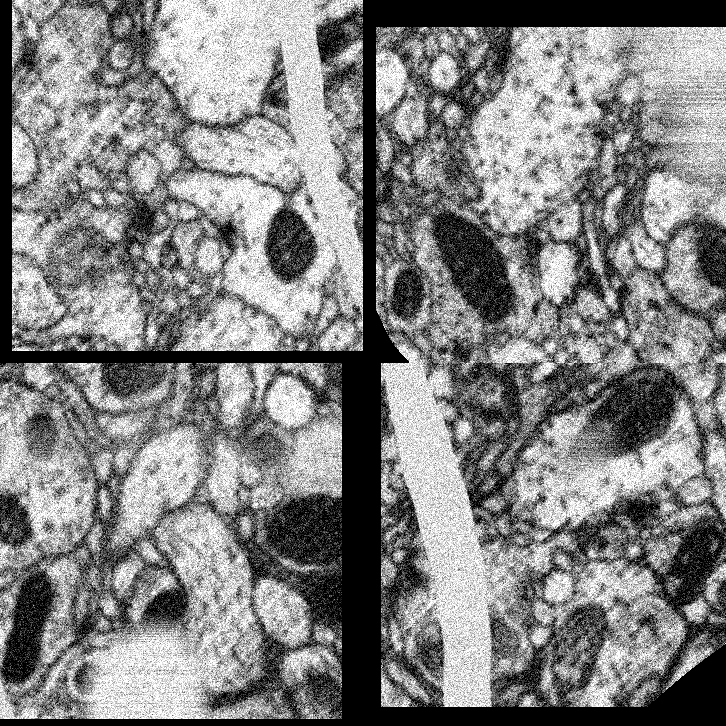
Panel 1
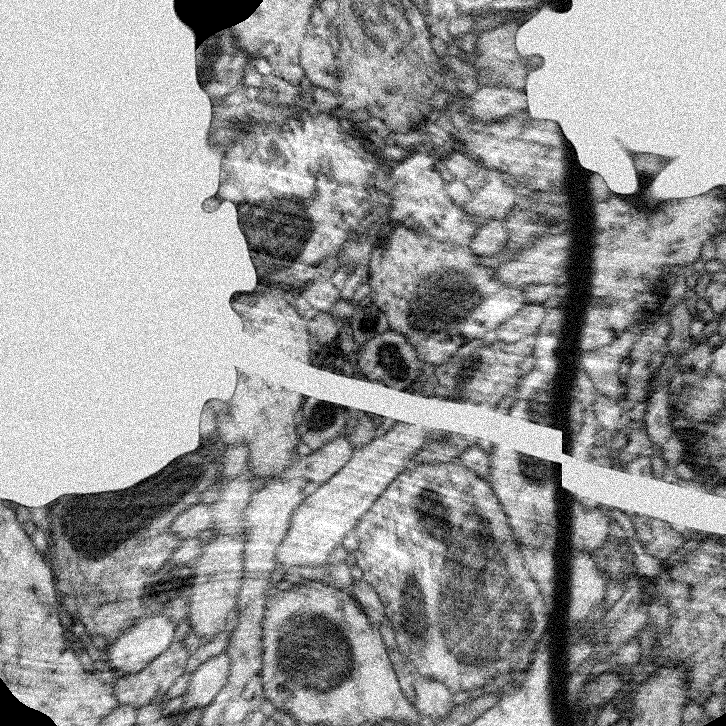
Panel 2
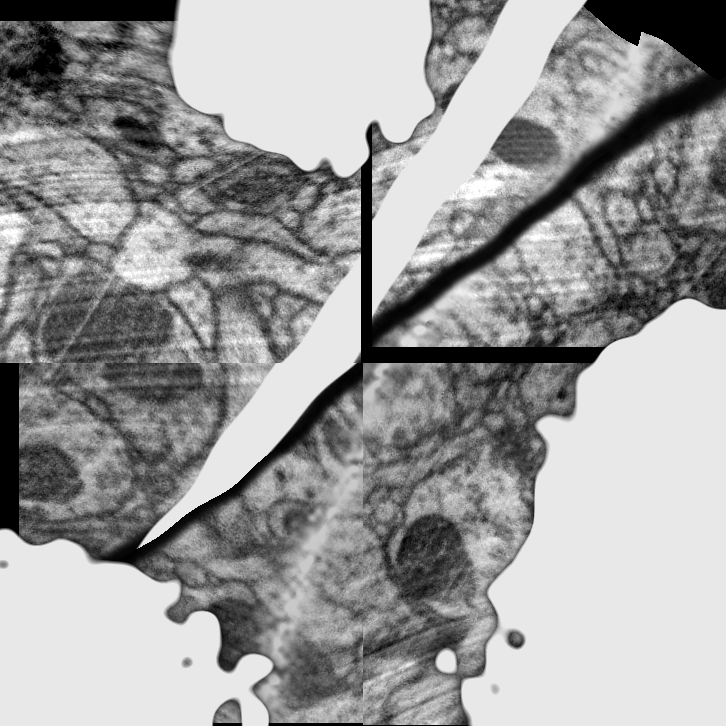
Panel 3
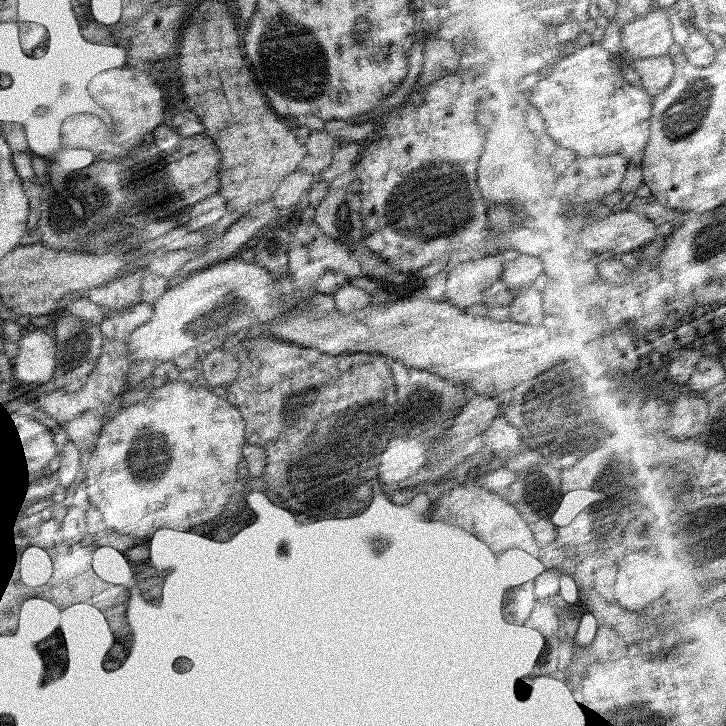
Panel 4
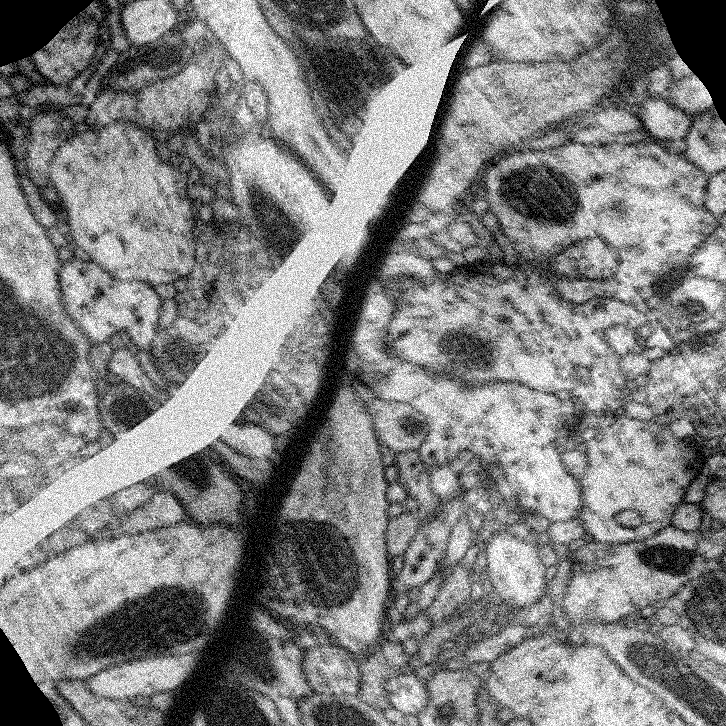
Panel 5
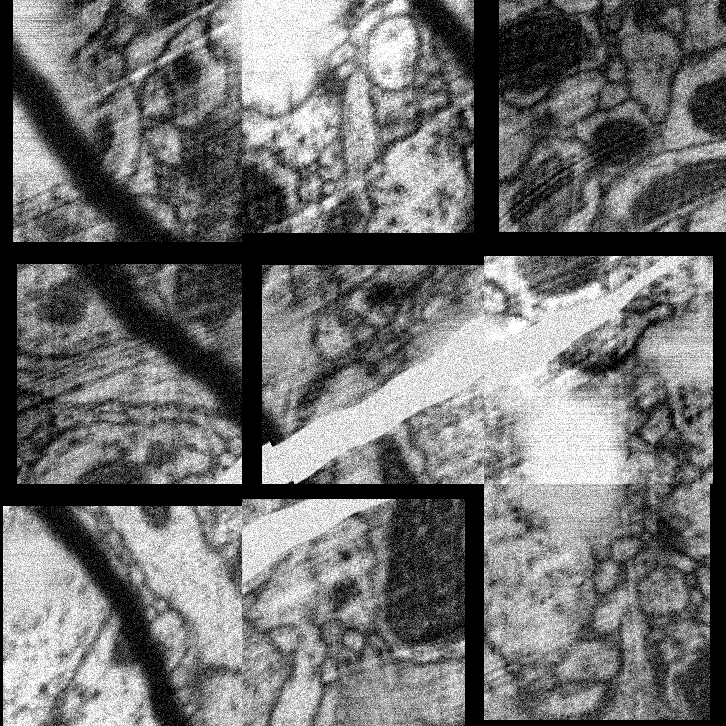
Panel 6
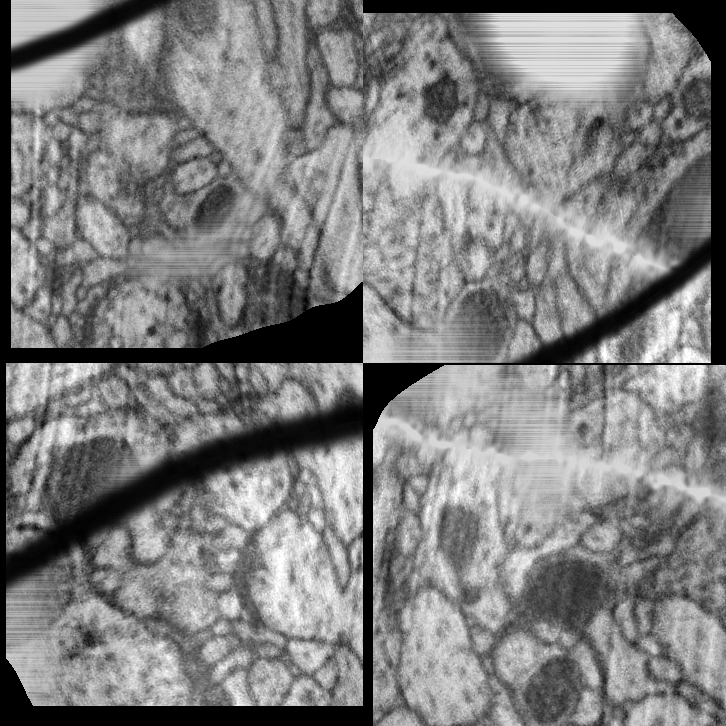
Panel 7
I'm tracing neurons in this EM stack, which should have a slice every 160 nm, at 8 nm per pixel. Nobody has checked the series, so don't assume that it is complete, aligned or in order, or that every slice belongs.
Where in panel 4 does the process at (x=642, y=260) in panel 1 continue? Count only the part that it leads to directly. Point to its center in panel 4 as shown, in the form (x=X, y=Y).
(x=656, y=73)

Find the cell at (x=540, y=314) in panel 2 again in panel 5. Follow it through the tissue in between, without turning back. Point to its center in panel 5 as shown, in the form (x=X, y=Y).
(x=399, y=427)

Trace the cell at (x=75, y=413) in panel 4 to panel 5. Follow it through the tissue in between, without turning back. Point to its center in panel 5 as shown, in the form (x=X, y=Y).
(x=183, y=98)

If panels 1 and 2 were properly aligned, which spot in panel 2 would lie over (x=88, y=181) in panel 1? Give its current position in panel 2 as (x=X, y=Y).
(x=680, y=548)

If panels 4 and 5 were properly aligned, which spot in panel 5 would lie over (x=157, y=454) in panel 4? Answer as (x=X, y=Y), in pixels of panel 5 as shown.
(x=132, y=195)

